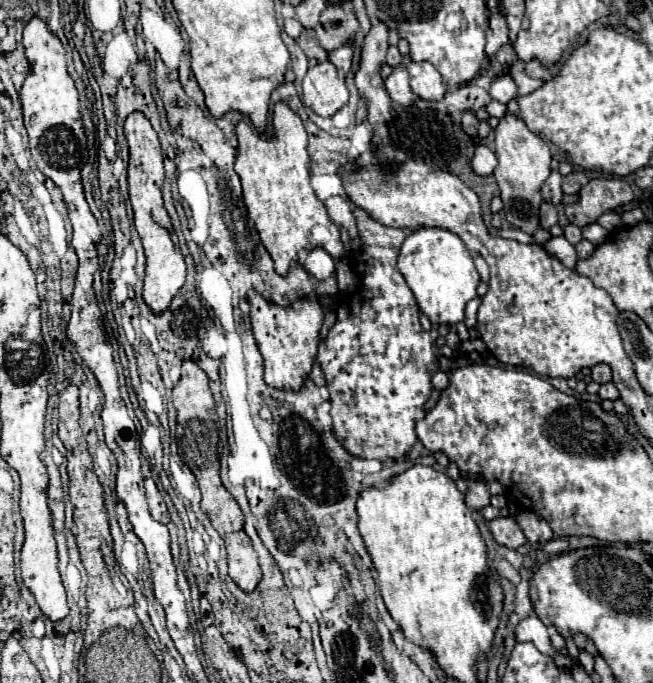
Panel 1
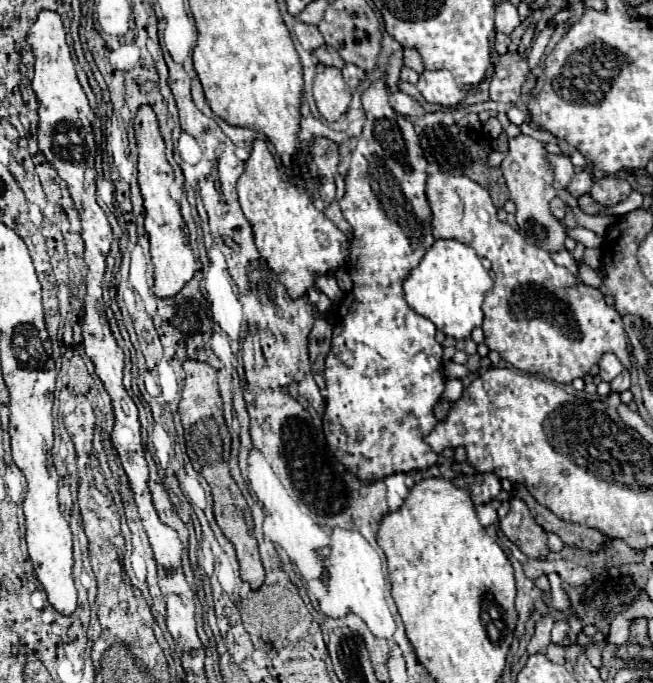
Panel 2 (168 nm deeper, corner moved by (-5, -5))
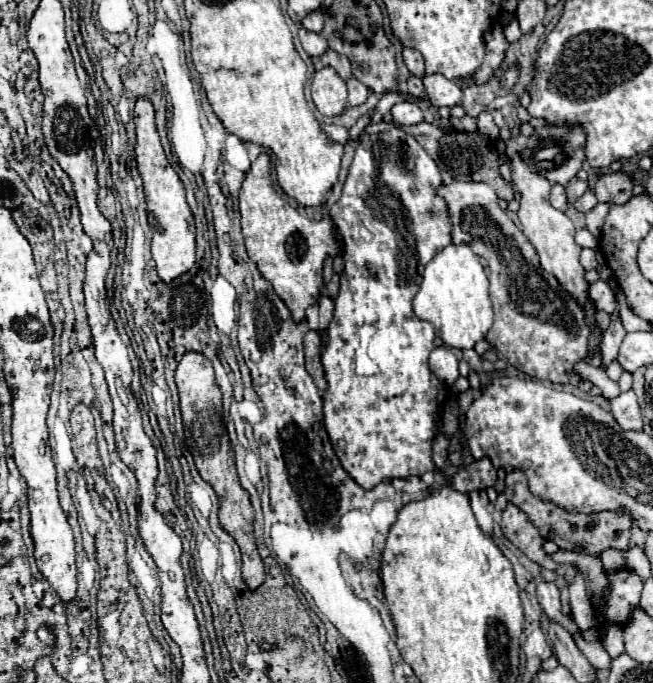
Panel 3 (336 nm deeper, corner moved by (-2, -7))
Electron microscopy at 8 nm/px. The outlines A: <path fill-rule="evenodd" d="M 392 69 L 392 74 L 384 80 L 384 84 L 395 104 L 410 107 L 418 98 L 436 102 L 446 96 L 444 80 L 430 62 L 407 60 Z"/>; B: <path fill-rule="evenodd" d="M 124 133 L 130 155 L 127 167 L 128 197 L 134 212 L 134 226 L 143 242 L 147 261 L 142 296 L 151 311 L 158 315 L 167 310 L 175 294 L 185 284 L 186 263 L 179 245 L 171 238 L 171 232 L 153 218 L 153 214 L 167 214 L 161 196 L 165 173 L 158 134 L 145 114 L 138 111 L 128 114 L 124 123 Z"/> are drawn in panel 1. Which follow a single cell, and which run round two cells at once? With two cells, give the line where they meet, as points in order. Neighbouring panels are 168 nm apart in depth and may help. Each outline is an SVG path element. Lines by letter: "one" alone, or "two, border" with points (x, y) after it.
A: two, border (406, 62), (405, 68), (409, 87), (418, 97)
B: one

